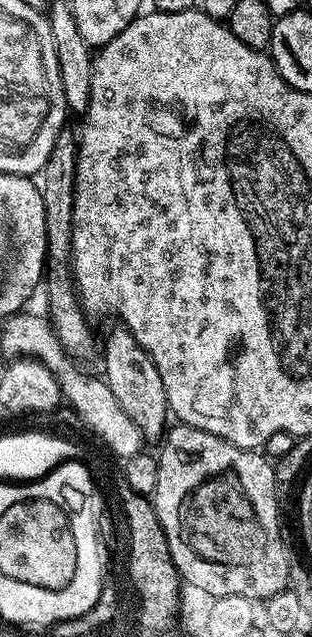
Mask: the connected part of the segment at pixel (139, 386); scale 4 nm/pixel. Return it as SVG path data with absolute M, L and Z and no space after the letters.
M125 325L118 328L106 339L106 372L104 378L108 389L120 401L120 409L136 421L136 425L142 430L143 440L161 440L168 430L168 404L164 393L164 381L160 377L160 369L156 369L154 358L144 350L140 341Z

